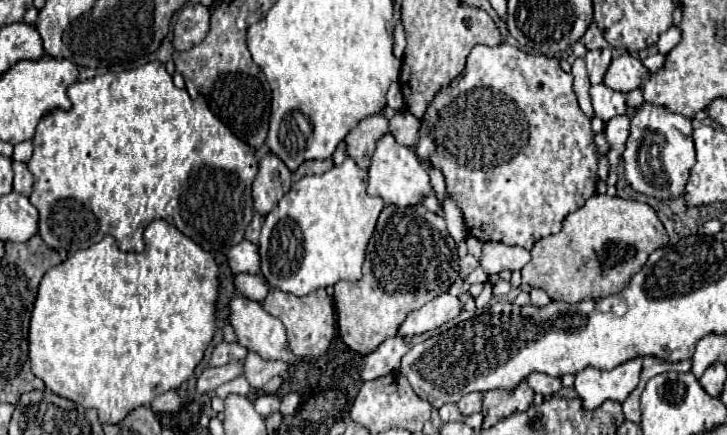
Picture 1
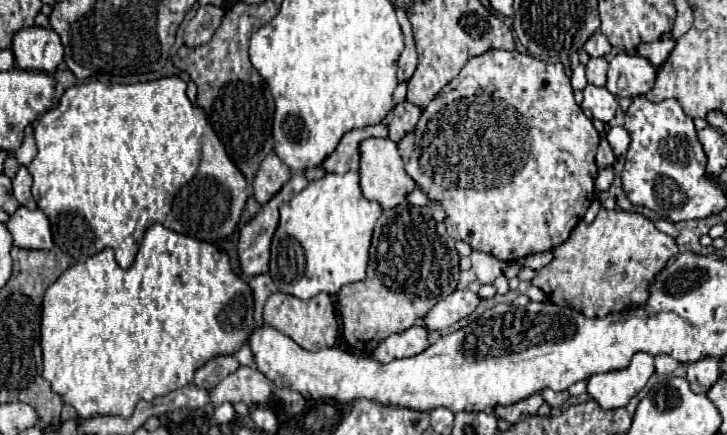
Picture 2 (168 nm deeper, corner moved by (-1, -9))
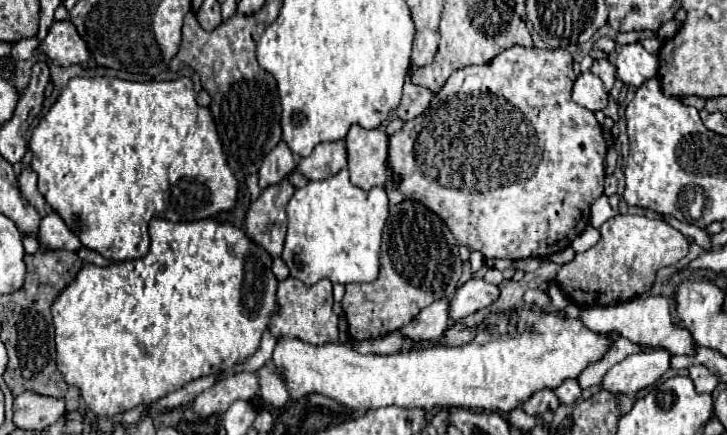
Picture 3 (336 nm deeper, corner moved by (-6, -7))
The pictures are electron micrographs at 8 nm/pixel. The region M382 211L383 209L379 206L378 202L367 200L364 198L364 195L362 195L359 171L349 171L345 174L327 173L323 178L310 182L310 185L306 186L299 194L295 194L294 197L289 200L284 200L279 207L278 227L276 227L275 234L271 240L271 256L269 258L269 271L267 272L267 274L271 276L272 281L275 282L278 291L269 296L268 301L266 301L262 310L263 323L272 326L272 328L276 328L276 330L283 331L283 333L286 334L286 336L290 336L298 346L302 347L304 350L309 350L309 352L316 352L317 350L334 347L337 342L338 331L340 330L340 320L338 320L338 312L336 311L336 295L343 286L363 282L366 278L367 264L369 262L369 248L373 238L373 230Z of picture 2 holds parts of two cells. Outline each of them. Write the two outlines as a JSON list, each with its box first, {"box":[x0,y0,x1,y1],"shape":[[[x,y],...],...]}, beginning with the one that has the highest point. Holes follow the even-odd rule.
[{"box":[267,171,382,300],"shape":[[[349,171],[345,174],[327,173],[323,178],[310,182],[310,185],[299,194],[284,200],[279,207],[278,227],[271,240],[271,256],[267,272],[278,291],[300,300],[310,300],[321,293],[336,298],[343,286],[363,282],[367,276],[373,230],[382,211],[378,202],[367,200],[362,195],[359,171]]]},{"box":[262,291,340,352],"shape":[[[276,291],[268,297],[262,315],[263,323],[276,328],[276,330],[283,331],[298,346],[304,350],[309,350],[309,352],[334,347],[337,342],[340,320],[338,320],[335,298],[328,294],[321,293],[310,298],[310,300],[300,300],[300,298]]]}]

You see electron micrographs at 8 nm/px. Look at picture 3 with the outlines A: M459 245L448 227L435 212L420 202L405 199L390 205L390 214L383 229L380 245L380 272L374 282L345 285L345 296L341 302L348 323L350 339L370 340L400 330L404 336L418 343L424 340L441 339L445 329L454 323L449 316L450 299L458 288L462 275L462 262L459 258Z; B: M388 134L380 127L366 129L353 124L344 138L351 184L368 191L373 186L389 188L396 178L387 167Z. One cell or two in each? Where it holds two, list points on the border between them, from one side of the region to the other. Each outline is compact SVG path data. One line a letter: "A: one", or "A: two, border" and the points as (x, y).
A: two, border (449, 299), (446, 297), (436, 299), (429, 305), (426, 305), (399, 329)
B: one

